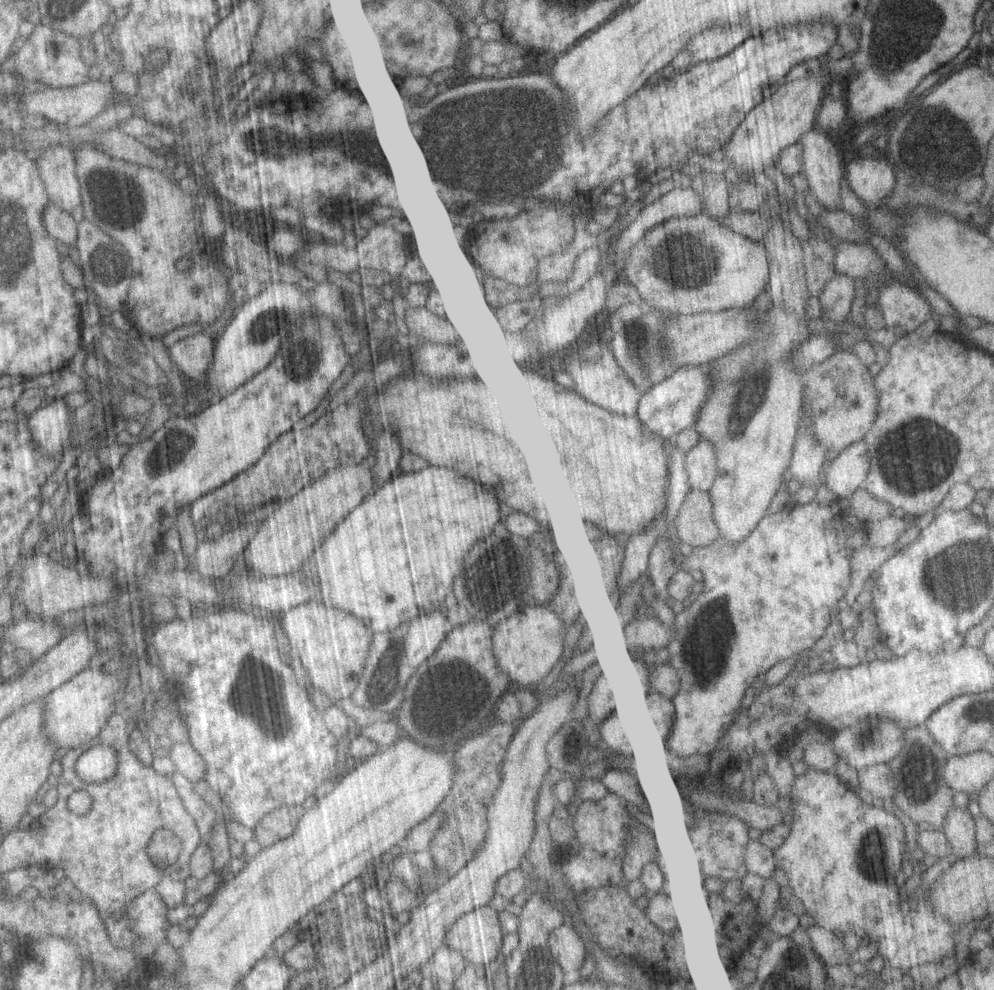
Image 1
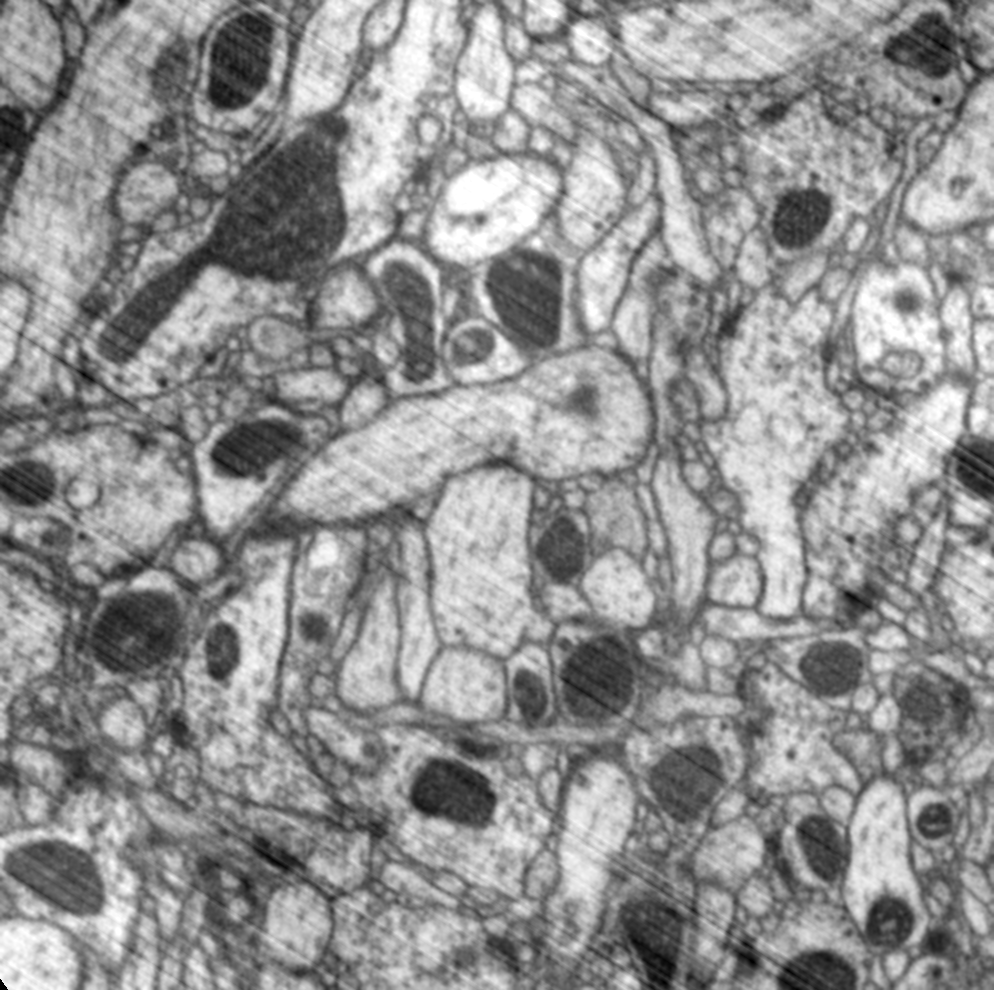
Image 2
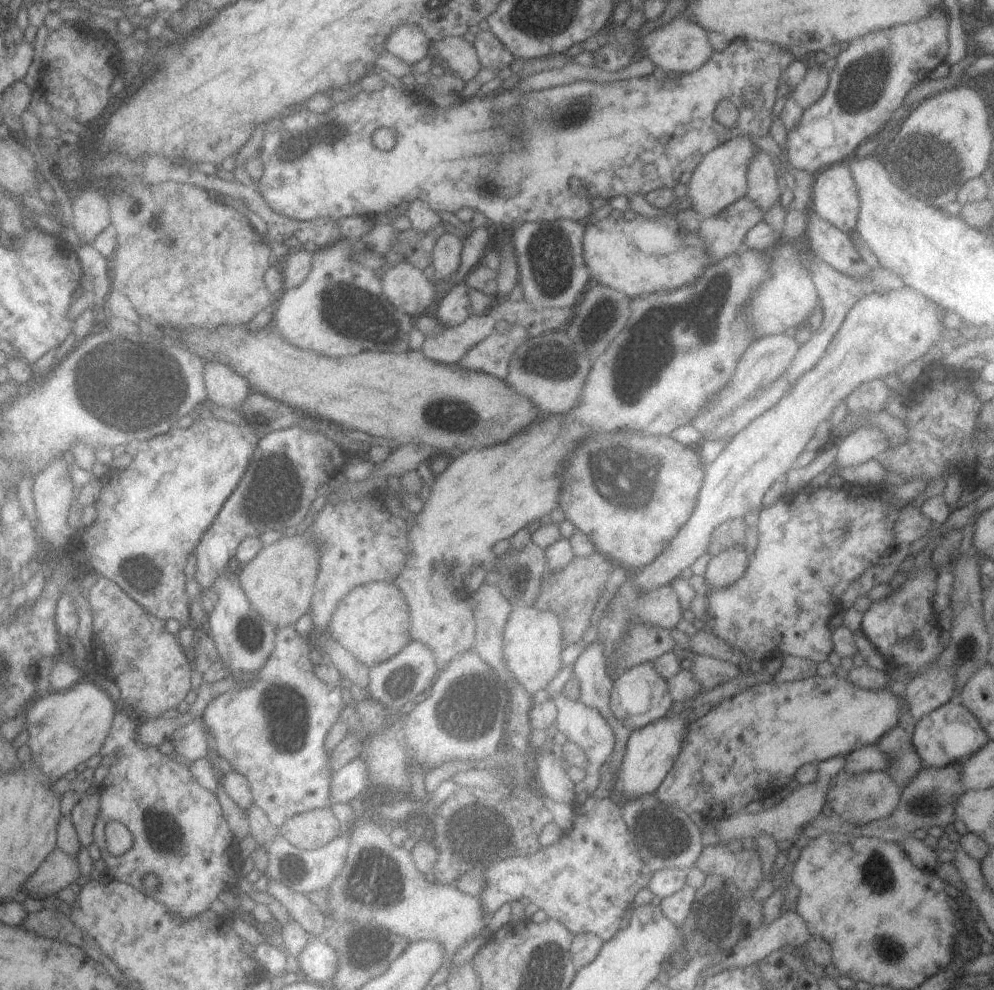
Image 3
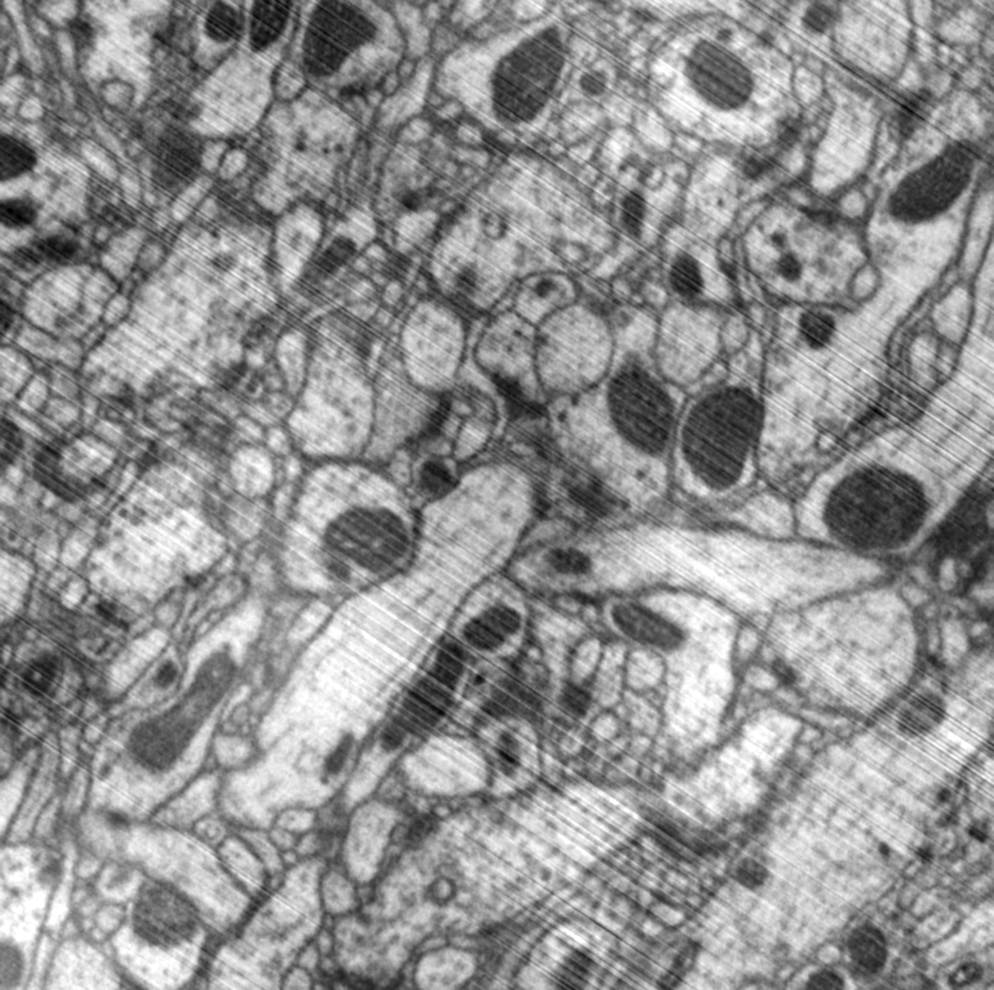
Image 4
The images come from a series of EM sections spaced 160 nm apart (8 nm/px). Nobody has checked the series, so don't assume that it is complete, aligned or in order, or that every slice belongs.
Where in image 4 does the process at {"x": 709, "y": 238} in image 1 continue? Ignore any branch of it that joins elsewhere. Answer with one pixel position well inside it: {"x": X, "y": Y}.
{"x": 453, "y": 765}

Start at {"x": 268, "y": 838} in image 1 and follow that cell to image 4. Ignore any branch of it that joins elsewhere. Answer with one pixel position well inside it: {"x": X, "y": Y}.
{"x": 577, "y": 121}

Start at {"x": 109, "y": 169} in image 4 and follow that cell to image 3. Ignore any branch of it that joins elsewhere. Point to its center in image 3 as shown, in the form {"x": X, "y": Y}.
{"x": 789, "y": 929}

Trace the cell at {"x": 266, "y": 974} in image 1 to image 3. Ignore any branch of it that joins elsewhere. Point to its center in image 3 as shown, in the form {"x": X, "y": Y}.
{"x": 317, "y": 961}

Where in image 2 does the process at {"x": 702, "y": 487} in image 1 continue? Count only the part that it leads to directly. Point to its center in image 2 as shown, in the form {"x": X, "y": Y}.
{"x": 632, "y": 324}

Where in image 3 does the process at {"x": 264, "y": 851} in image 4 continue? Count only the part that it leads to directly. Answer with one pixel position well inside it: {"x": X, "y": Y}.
{"x": 836, "y": 248}

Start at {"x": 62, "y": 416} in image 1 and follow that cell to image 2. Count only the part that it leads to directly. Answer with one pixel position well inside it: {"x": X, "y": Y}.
{"x": 124, "y": 722}

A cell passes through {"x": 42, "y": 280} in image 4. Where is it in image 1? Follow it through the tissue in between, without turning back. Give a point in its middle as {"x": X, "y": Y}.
{"x": 878, "y": 780}

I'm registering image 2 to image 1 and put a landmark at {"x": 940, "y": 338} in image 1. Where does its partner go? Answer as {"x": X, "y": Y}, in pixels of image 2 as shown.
{"x": 745, "y": 114}

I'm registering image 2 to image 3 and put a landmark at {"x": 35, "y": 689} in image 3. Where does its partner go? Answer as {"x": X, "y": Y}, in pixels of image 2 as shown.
{"x": 248, "y": 930}

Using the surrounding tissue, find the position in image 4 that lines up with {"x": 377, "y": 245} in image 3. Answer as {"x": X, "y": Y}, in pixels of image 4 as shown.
{"x": 677, "y": 706}

